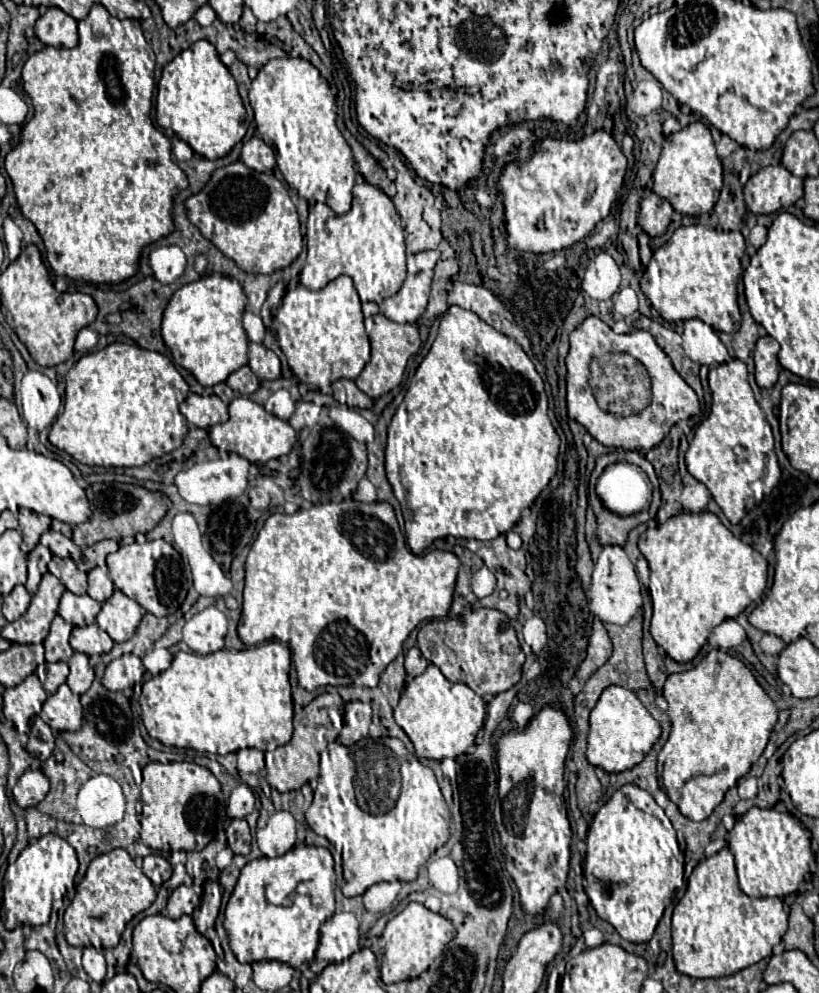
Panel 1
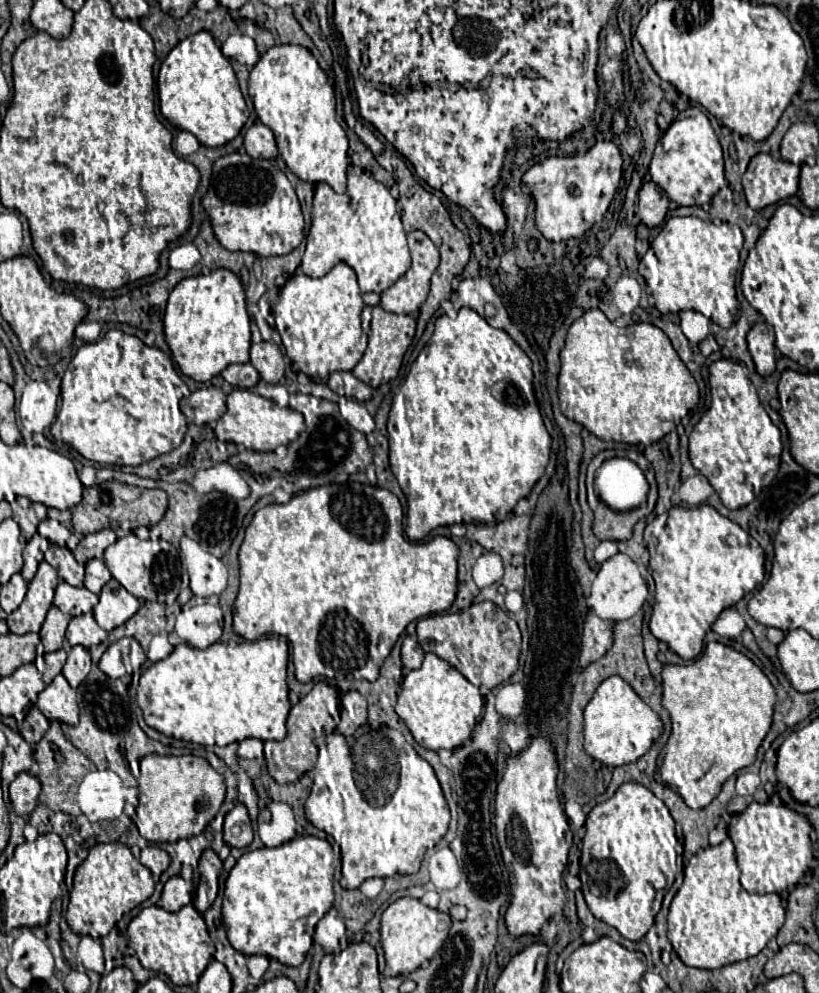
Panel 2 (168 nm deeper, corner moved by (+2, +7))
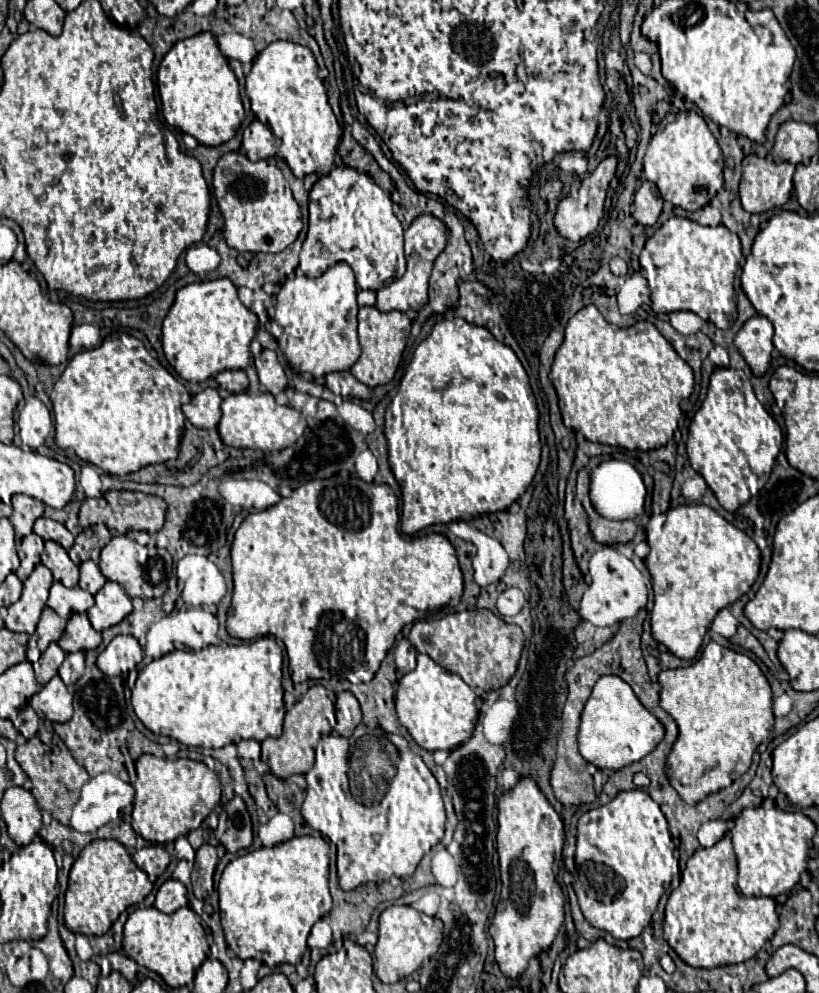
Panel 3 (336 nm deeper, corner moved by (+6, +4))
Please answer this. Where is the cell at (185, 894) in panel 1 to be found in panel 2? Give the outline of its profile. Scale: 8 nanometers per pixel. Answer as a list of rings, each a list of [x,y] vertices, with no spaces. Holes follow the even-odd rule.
[[[177,875],[165,883],[159,905],[165,911],[179,911],[181,907],[191,905],[191,901],[193,901],[193,885]]]

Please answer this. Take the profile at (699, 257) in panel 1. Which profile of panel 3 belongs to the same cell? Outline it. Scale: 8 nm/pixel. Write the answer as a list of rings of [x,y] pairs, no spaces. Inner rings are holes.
[[[669,218],[646,241],[639,256],[640,266],[645,270],[640,272],[650,288],[653,312],[671,314],[677,310],[689,310],[703,320],[713,322],[717,328],[729,328],[737,318],[733,280],[741,257],[739,237],[723,224],[711,228],[699,226],[689,218]]]

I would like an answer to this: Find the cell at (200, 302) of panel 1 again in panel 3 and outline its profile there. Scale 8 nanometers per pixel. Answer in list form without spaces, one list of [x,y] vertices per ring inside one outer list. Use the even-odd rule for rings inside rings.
[[[229,278],[193,282],[177,290],[175,302],[163,320],[163,352],[183,380],[203,382],[223,370],[245,370],[251,362],[249,344],[255,336],[257,316],[241,304]]]

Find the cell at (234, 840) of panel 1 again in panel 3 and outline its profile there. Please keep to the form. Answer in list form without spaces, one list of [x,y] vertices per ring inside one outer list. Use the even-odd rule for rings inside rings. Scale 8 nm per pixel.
[[[239,796],[227,802],[225,810],[219,814],[219,826],[215,830],[215,838],[227,848],[227,852],[239,852],[251,846],[253,842],[251,820],[245,802]]]

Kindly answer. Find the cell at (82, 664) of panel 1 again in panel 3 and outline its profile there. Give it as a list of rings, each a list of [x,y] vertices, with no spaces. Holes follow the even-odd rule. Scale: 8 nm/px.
[[[73,652],[73,654],[65,656],[65,660],[59,668],[59,676],[67,686],[73,686],[83,676],[83,670],[85,670],[85,654]]]

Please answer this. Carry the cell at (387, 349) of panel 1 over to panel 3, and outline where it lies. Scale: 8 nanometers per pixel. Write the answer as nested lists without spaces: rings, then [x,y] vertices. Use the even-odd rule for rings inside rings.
[[[375,306],[360,307],[358,311],[358,339],[361,347],[359,360],[351,368],[351,374],[367,384],[369,388],[375,388],[379,384],[387,384],[393,380],[395,370],[401,362],[401,354],[407,344],[407,336],[411,332],[411,320],[403,312],[379,312]]]

